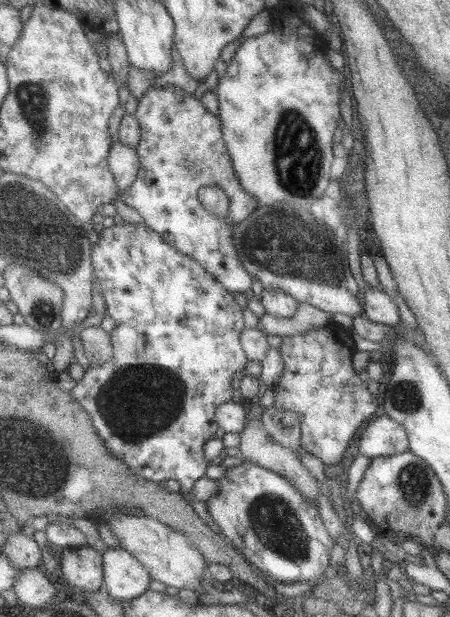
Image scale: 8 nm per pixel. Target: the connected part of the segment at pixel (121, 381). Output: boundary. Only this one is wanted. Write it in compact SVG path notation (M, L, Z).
M124 222L120 226L113 225L110 228L101 230L99 241L95 244L93 250L93 265L95 266L95 276L99 278L102 287L103 298L109 310L110 316L116 323L116 327L112 330L111 335L115 346L114 358L102 365L91 365L85 371L83 377L77 381L76 386L71 393L82 403L82 406L89 412L92 422L99 431L100 438L106 442L108 451L112 452L116 458L122 462L127 462L129 469L142 478L147 478L154 482L161 483L163 480L176 480L180 484L181 492L186 492L186 498L194 505L194 512L200 514L200 518L204 518L208 522L208 526L212 526L212 531L218 536L222 536L226 542L230 542L217 526L215 520L211 517L207 509L207 501L195 500L191 490L194 489L196 481L206 477L206 468L210 462L206 460L205 446L210 439L216 438L216 432L220 430L217 421L217 412L220 406L225 402L238 398L238 394L232 388L232 380L236 376L236 372L248 366L247 351L243 348L243 332L247 328L244 311L242 306L236 302L236 298L232 295L232 291L228 290L222 282L216 278L215 274L206 270L191 255L184 254L172 247L170 243L164 241L162 235L158 234L148 227L144 222L138 224L128 224Z

